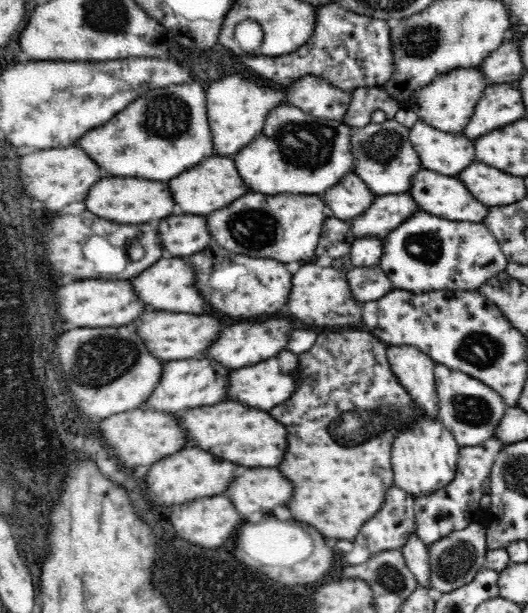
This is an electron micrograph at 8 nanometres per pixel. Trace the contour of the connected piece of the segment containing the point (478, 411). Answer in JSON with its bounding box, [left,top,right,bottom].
[434,364,508,446]

